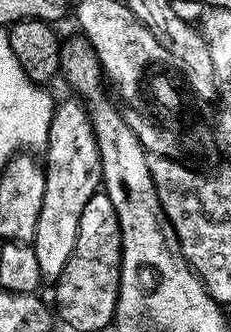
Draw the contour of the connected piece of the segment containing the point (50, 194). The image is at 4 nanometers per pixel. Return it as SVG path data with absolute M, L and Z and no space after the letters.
M73 99L56 104L43 158L43 209L39 209L39 225L35 225L35 237L31 245L39 260L41 278L45 281L60 279L63 269L67 269L67 261L71 261L71 253L75 253L75 241L79 237L79 217L83 217L87 201L91 201L91 197L98 194L102 186L99 145L89 113L85 110L84 102Z

